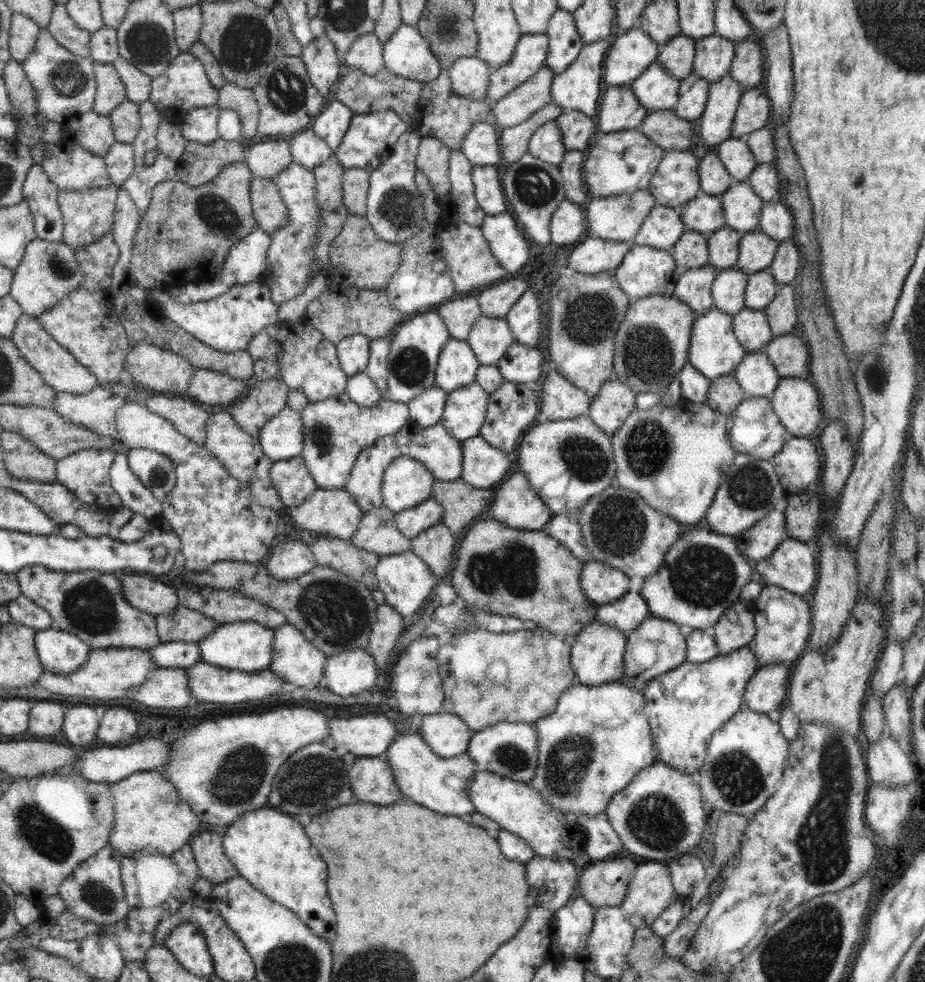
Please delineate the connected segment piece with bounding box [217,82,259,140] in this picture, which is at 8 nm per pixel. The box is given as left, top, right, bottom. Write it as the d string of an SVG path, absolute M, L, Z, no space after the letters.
M225 82L217 92L217 105L238 114L243 136L247 140L252 140L257 136L259 108L254 98L253 90Z

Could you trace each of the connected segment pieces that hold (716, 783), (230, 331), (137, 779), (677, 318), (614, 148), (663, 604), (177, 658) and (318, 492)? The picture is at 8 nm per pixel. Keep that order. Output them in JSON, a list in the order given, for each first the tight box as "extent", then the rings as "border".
[{"extent":[698,704,790,819],"border":[[[744,704],[710,738],[706,760],[698,772],[702,777],[699,787],[706,796],[706,807],[752,819],[777,790],[787,764],[789,748],[790,742],[782,735],[775,715],[754,712]]]},{"extent":[156,280,282,352],"border":[[[258,280],[234,286],[220,299],[190,304],[181,304],[178,300],[173,300],[168,294],[170,288],[161,289],[162,296],[159,303],[156,302],[163,314],[186,333],[220,352],[246,350],[256,333],[270,326],[282,324],[278,319],[277,307],[272,303],[270,290],[259,284]]]},{"extent":[107,771,200,856],"border":[[[140,771],[121,782],[109,786],[114,805],[114,825],[107,845],[116,848],[123,856],[138,850],[150,850],[154,854],[170,856],[198,833],[200,820],[188,804],[181,801],[172,784],[157,771]]]},{"extent":[613,295,696,395],"border":[[[651,295],[646,299],[631,302],[625,320],[614,337],[613,368],[620,382],[626,384],[635,395],[642,392],[662,394],[687,364],[691,331],[695,320],[696,315],[693,310],[674,296]]]},{"extent":[583,130,664,198],"border":[[[640,130],[594,134],[586,150],[588,158],[583,168],[586,189],[592,193],[592,198],[622,196],[648,189],[664,152],[663,148],[644,136]]]},{"extent":[640,528,751,631],"border":[[[698,528],[698,532],[685,530],[681,533],[681,538],[669,548],[663,565],[652,576],[645,578],[640,594],[646,600],[650,616],[670,621],[685,631],[703,631],[708,626],[714,626],[726,608],[741,601],[742,587],[751,582],[751,578],[751,567],[733,537]]]},{"extent":[146,641,200,668],"border":[[[170,641],[160,643],[158,646],[146,649],[154,664],[160,668],[188,668],[200,658],[198,643]]]},{"extent":[281,488,364,541],"border":[[[317,488],[304,504],[295,507],[286,507],[281,510],[282,516],[288,516],[290,520],[294,520],[296,528],[301,528],[306,535],[309,533],[323,533],[327,536],[334,536],[340,540],[350,541],[352,535],[358,530],[360,519],[364,514],[360,510],[360,506],[356,504],[354,498],[344,489],[320,489]]]}]

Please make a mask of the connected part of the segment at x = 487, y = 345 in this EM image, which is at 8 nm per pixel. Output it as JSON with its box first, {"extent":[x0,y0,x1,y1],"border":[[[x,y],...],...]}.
{"extent":[465,316,515,366],"border":[[[480,316],[465,341],[480,365],[496,366],[515,343],[515,336],[504,319]]]}

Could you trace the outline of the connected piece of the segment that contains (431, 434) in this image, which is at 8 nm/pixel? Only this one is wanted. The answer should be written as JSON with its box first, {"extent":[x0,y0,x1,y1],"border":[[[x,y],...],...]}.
{"extent":[394,421,463,482],"border":[[[408,421],[405,426],[398,430],[394,438],[401,454],[422,462],[436,480],[448,482],[460,479],[463,469],[461,441],[450,436],[441,423],[422,427]]]}

